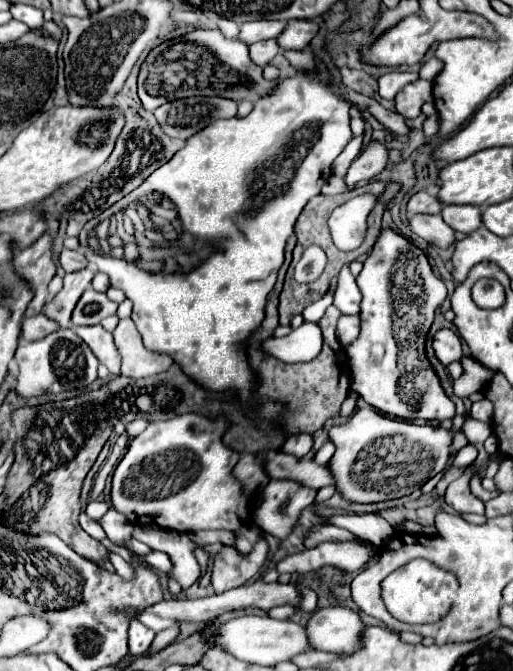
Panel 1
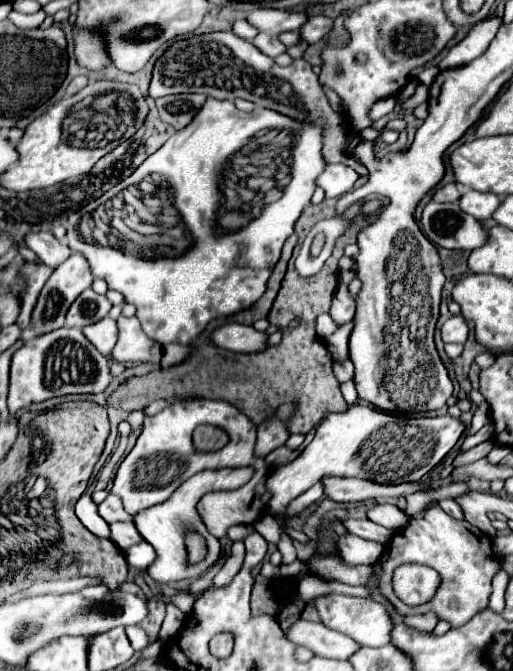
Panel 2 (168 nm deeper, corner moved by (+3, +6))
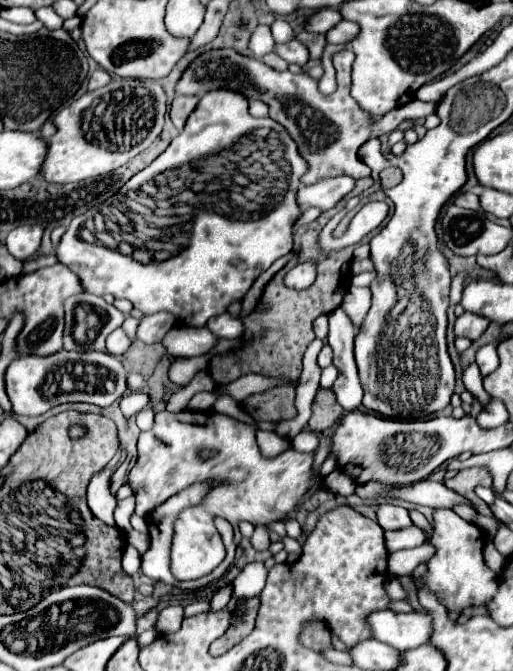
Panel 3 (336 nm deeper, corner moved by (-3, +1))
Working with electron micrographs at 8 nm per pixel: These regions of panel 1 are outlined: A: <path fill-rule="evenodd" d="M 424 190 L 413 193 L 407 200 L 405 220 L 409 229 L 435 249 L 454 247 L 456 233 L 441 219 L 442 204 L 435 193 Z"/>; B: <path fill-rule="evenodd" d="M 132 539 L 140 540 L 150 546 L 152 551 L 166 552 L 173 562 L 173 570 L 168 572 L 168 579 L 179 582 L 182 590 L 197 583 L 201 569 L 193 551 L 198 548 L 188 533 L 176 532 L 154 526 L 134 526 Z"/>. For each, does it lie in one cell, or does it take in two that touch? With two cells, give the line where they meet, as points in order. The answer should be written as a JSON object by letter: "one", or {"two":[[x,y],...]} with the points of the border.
{"A":{"two":[[407,215],[417,213],[439,215]]},"B":"one"}

